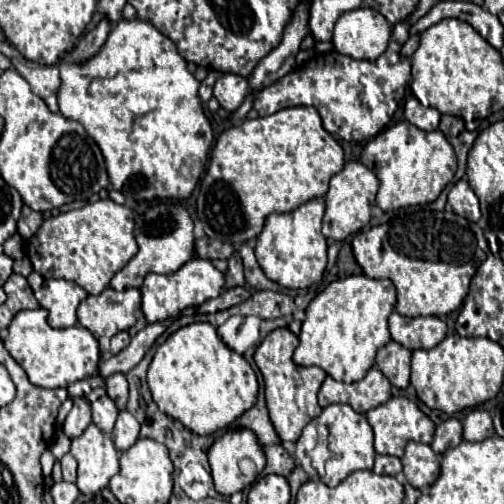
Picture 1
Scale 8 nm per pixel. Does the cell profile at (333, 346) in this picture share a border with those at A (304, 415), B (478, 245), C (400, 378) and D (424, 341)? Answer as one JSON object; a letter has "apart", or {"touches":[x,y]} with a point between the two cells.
{"A":{"touches":[303,365]},"B":{"touches":[389,280]},"C":{"touches":[378,350]},"D":{"touches":[387,324]}}

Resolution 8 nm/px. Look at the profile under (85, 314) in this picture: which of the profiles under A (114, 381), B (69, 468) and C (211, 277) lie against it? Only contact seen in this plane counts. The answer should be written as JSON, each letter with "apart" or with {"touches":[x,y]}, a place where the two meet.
{"A":"apart","B":"apart","C":{"touches":[140,300]}}

